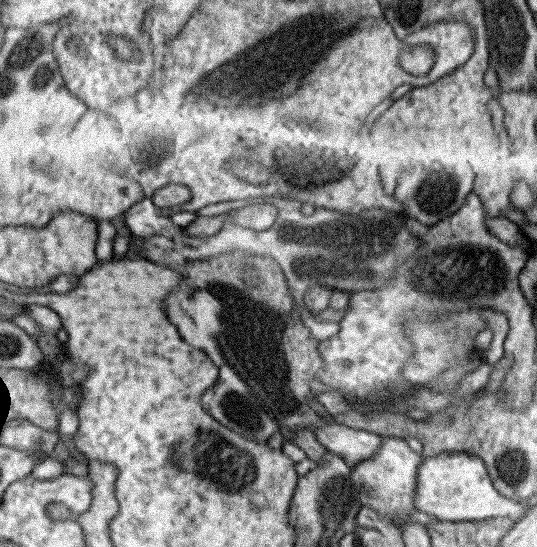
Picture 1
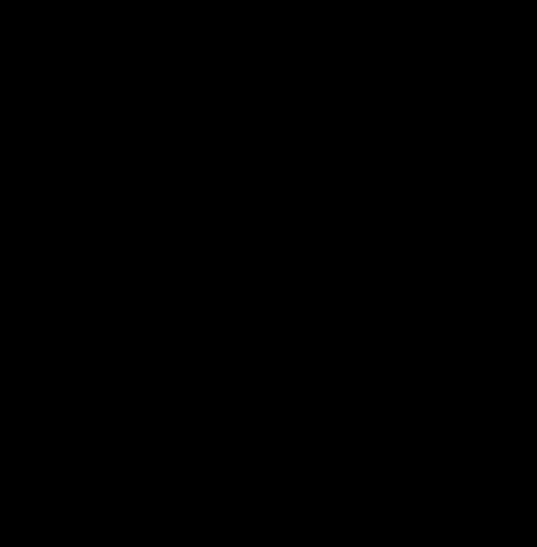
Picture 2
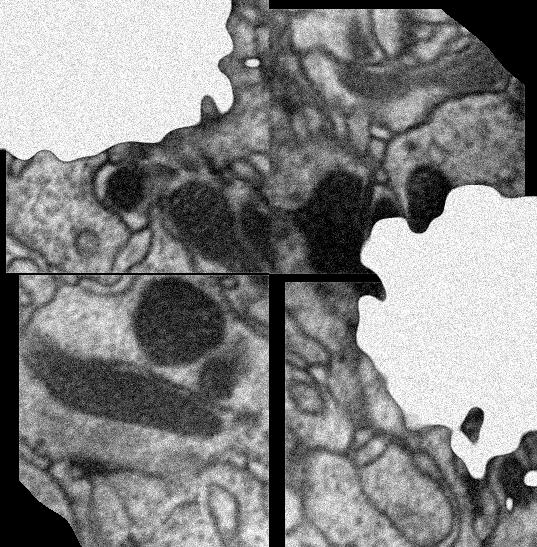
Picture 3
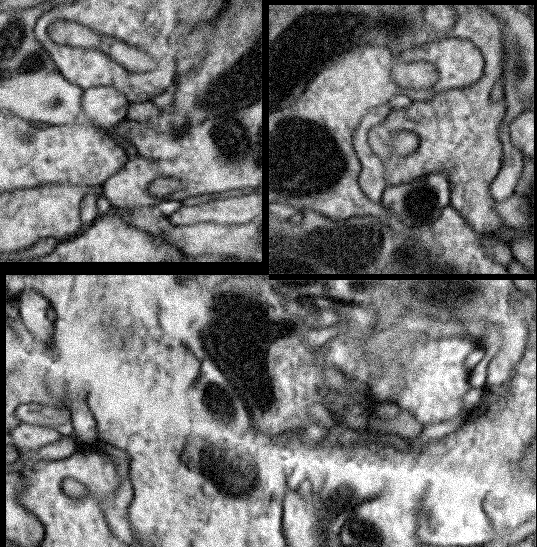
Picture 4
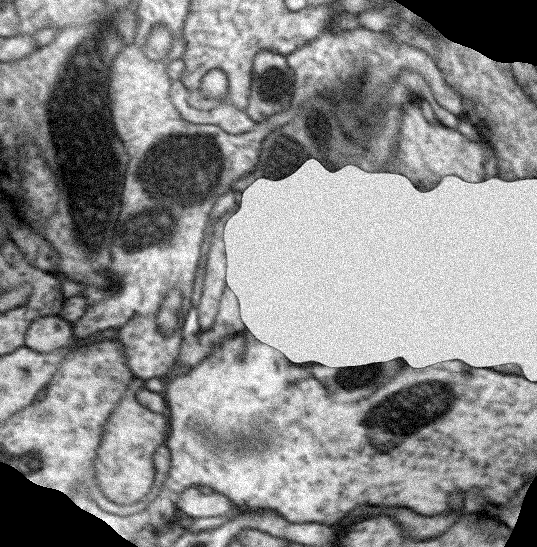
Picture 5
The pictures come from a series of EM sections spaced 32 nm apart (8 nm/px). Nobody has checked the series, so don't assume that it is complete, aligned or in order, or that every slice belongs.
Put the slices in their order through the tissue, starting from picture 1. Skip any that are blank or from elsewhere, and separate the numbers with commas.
1, 3, 4, 5

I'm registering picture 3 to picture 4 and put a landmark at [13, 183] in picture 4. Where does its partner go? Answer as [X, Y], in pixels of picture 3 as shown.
[394, 535]

